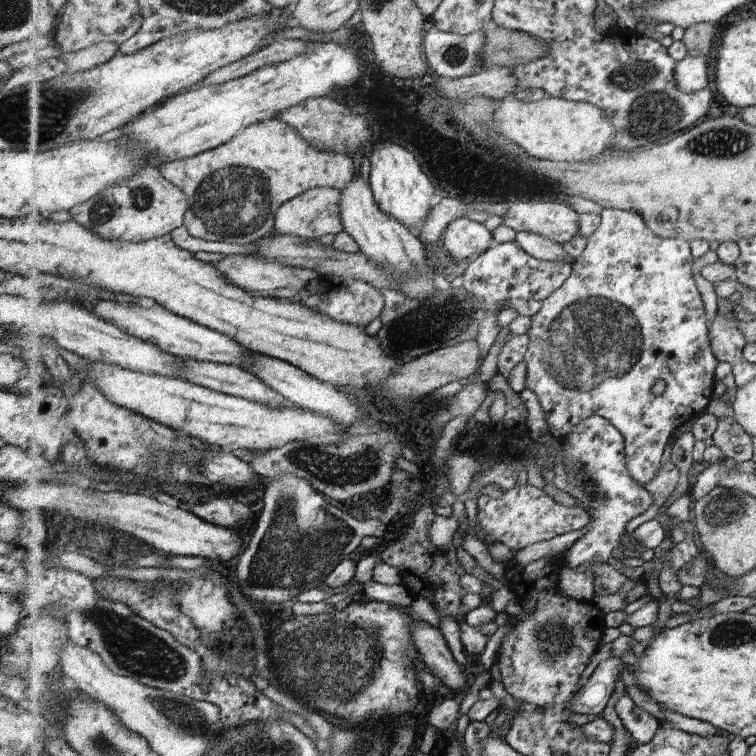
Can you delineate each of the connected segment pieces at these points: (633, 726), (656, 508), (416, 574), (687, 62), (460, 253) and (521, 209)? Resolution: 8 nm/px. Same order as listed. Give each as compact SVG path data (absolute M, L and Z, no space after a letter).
M627 690L615 704L615 711L637 744L649 744L661 728L659 720L647 710L641 710Z
M667 460L661 467L659 475L651 482L644 484L645 488L653 495L653 504L651 504L643 514L639 514L637 518L633 518L633 520L629 522L627 534L632 535L639 525L642 525L646 521L650 521L655 516L662 516L663 504L674 489L678 480L678 473L679 470L670 460Z
M426 504L412 518L412 525L408 528L404 537L393 546L387 547L380 554L380 557L385 563L396 565L403 580L406 580L405 585L407 586L405 588L412 595L417 593L421 587L433 592L433 594L423 593L423 598L427 598L427 601L431 603L437 612L453 616L457 622L461 622L463 646L472 659L479 659L479 656L485 652L490 638L487 634L483 634L483 630L479 630L479 627L473 628L473 626L467 624L466 615L463 612L463 598L465 598L467 590L461 586L461 568L463 566L459 561L451 562L451 558L448 556L449 549L446 553L441 548L437 548L435 544L431 544L431 540L429 540L429 530L431 530L431 524L433 524L436 515L437 511L434 505Z
M687 55L677 63L676 78L679 88L687 94L699 92L709 84L709 68L705 56Z
M461 217L452 220L443 230L443 246L455 262L472 261L489 249L493 234L484 223Z
M525 201L509 204L503 220L516 233L535 233L557 244L579 235L579 213L569 205L552 201Z

